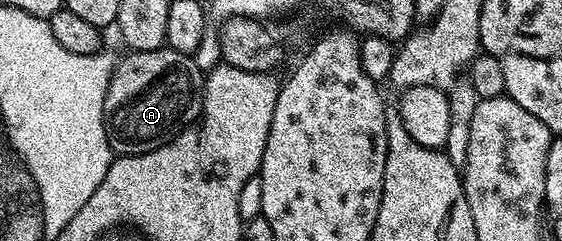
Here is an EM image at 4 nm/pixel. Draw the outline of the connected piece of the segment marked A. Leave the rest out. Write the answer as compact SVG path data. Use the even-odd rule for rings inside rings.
M129 51L126 54L126 59L116 64L113 68L113 76L107 85L107 97L103 101L103 134L109 139L109 150L113 152L114 156L120 157L123 155L142 155L148 151L159 149L164 143L170 143L180 131L190 127L191 124L197 121L201 115L201 106L203 105L203 97L205 96L205 75L198 65L196 58L192 55L184 55L178 51L166 54L166 59L157 59L161 57L154 57L148 51Z

